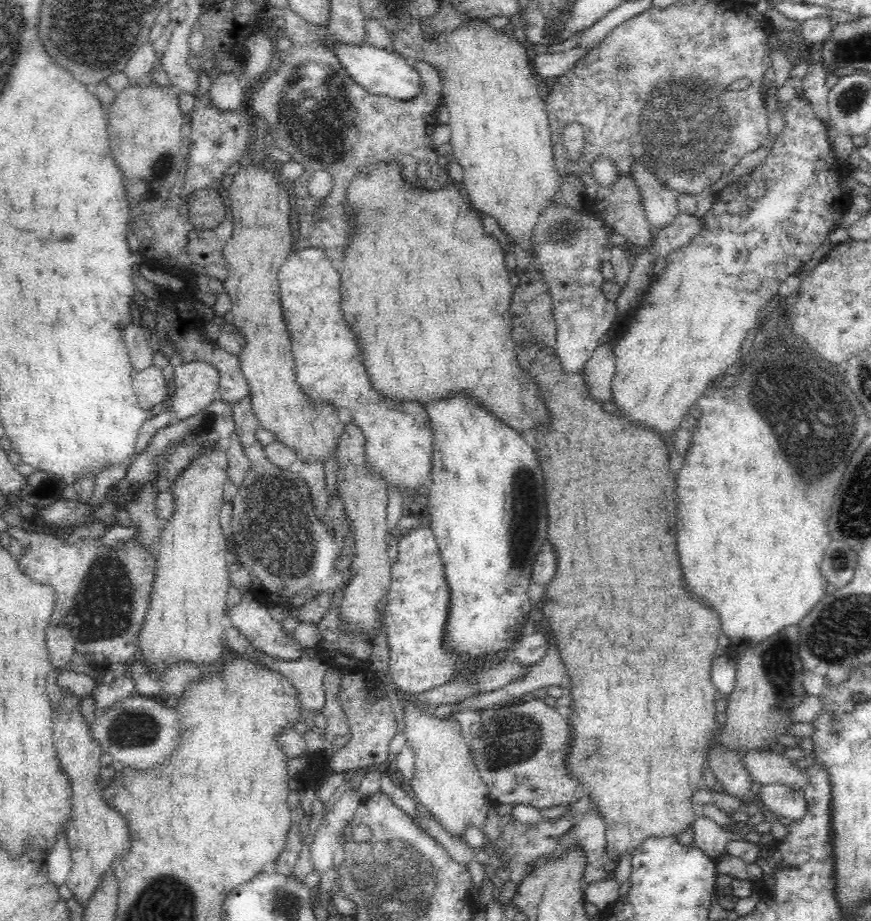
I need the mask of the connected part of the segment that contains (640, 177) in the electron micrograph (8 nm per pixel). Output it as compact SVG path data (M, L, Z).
M640 161L631 168L631 175L638 185L645 215L651 228L670 226L680 214L677 205L678 191L672 191L658 181L656 174L644 167Z

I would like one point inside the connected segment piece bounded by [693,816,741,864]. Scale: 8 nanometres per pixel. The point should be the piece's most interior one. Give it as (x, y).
(711, 839)

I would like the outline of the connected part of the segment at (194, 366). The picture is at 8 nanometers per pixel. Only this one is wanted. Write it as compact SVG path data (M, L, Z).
M194 361L182 363L175 368L173 396L169 399L169 409L173 412L174 421L181 421L205 409L215 398L218 390L218 369L210 363Z

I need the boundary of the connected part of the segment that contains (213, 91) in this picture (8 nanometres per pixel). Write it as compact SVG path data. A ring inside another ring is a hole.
M221 72L209 87L209 97L216 108L230 114L242 107L243 87L237 74Z

